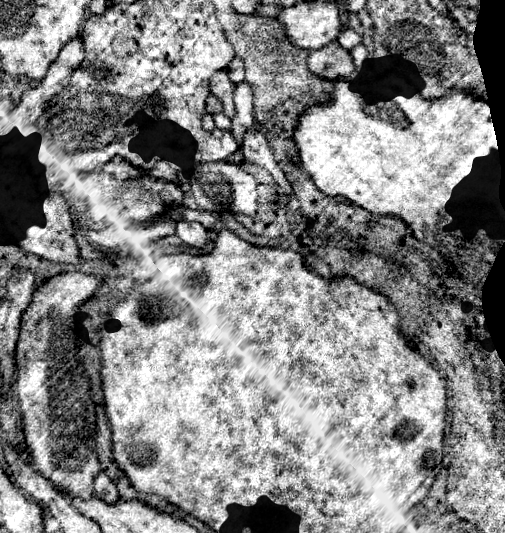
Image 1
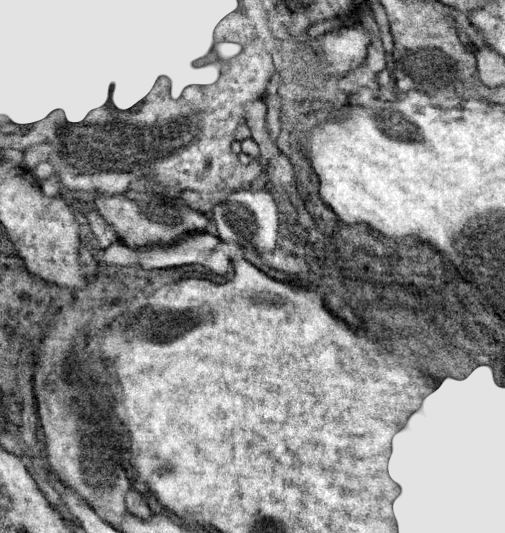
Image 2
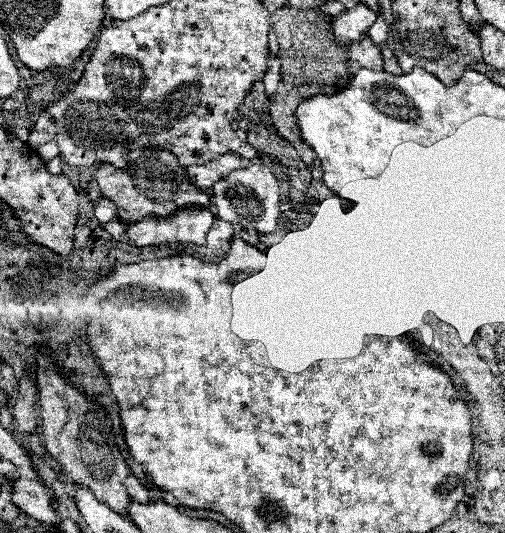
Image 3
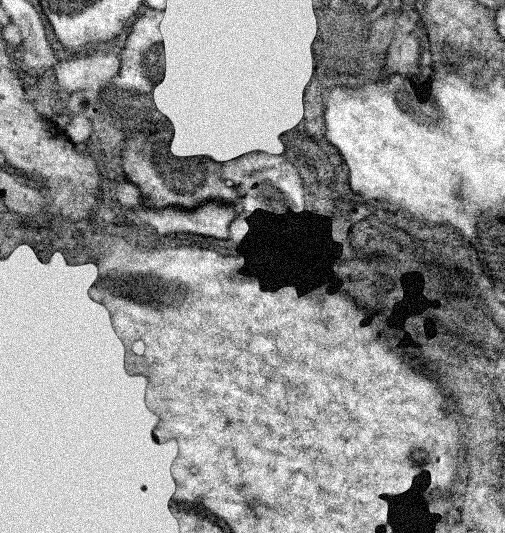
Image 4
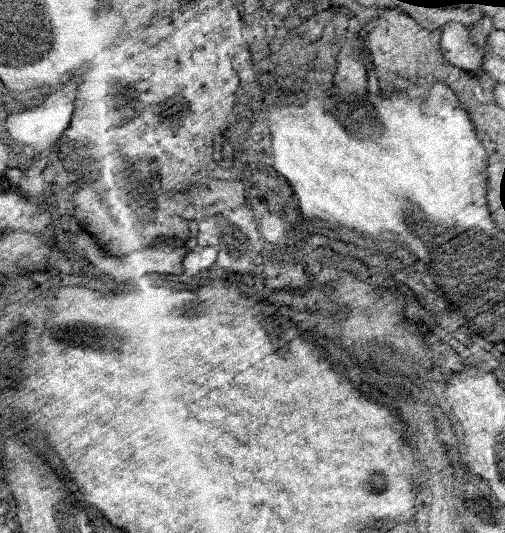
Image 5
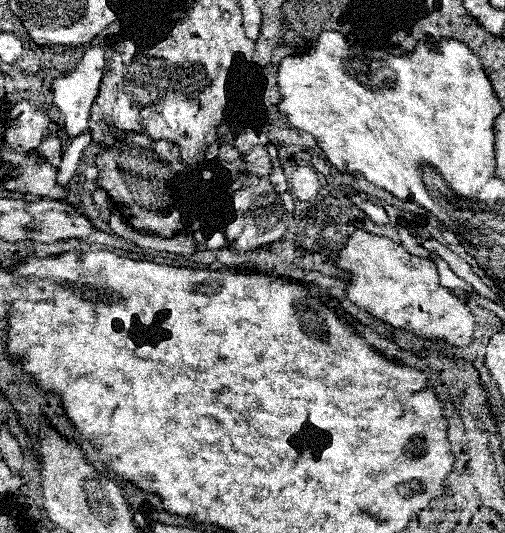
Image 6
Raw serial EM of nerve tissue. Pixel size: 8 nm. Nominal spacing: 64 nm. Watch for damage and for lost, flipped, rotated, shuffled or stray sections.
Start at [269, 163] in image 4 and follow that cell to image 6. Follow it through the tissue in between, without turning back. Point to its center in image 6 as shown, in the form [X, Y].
[260, 163]

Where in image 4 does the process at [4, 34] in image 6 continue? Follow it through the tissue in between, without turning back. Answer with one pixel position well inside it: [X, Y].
[12, 34]

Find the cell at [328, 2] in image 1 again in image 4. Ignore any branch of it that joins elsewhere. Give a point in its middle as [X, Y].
[409, 21]

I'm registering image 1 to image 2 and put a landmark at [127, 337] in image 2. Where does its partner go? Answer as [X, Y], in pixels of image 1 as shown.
[114, 314]

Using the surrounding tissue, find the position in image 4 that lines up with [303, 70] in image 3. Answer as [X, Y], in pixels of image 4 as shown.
[337, 72]

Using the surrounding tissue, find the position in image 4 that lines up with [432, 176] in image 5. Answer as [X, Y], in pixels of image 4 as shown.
[482, 151]

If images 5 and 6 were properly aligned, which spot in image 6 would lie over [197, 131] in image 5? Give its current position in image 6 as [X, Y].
[216, 106]

